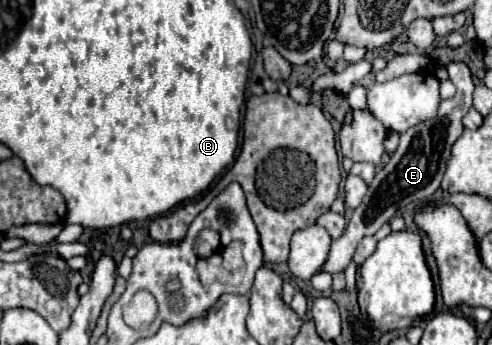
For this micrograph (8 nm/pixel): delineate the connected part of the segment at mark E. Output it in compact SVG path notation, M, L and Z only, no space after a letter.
M451 62L447 66L447 72L449 72L449 80L457 86L455 96L447 98L447 100L441 100L435 118L429 118L429 120L425 120L425 122L421 122L421 124L417 124L417 126L413 126L413 128L409 128L407 132L401 134L401 140L399 140L399 146L397 146L395 154L375 174L361 206L353 212L345 232L341 234L341 238L333 240L329 258L323 264L325 272L331 272L331 274L343 272L349 266L349 262L353 258L353 252L355 252L357 244L361 242L361 238L375 234L385 222L389 222L391 216L395 216L395 212L399 210L401 202L419 204L421 200L429 200L439 190L439 184L441 184L443 174L447 170L447 162L451 158L453 142L465 130L461 118L469 112L471 96L473 96L471 72L463 62Z

